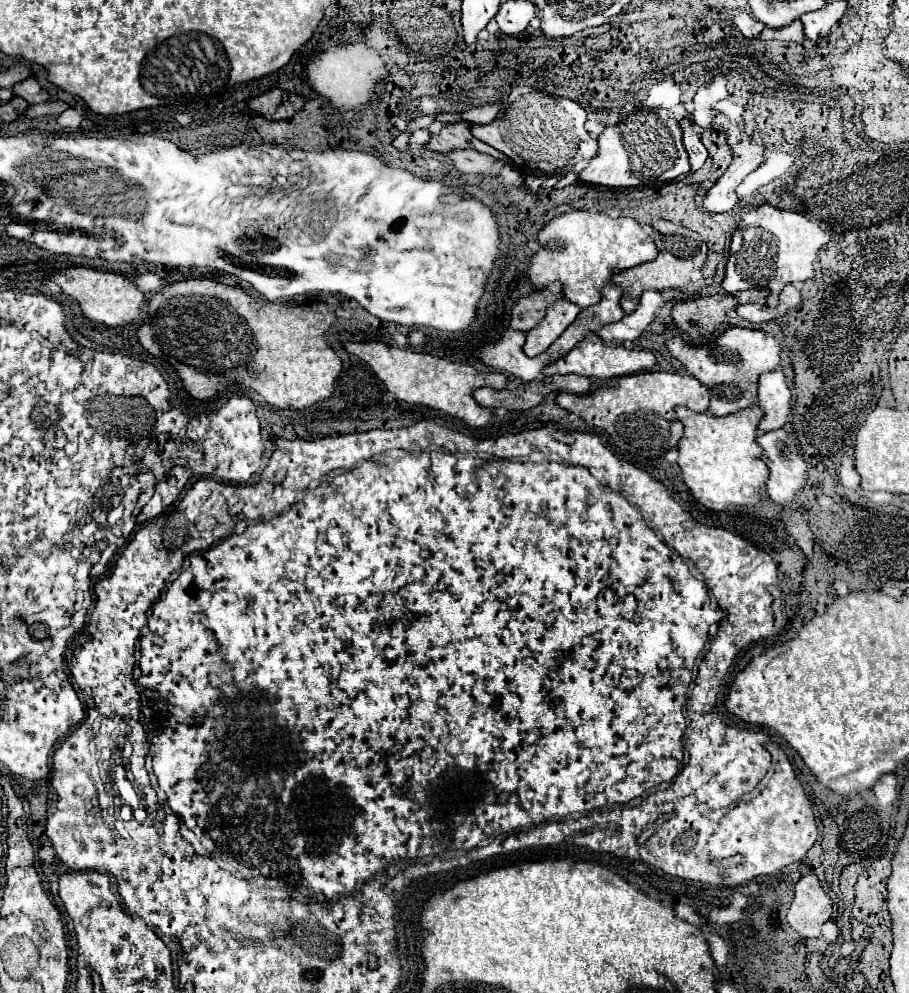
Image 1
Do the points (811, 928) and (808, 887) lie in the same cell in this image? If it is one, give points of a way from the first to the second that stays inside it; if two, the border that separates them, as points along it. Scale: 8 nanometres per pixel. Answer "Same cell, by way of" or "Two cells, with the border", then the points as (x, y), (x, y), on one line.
Same cell, by way of (812, 908)

